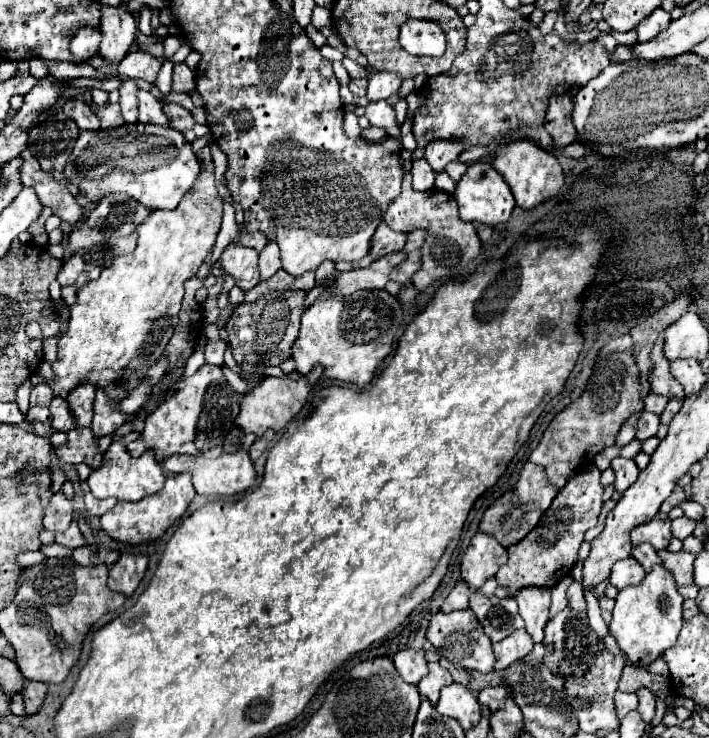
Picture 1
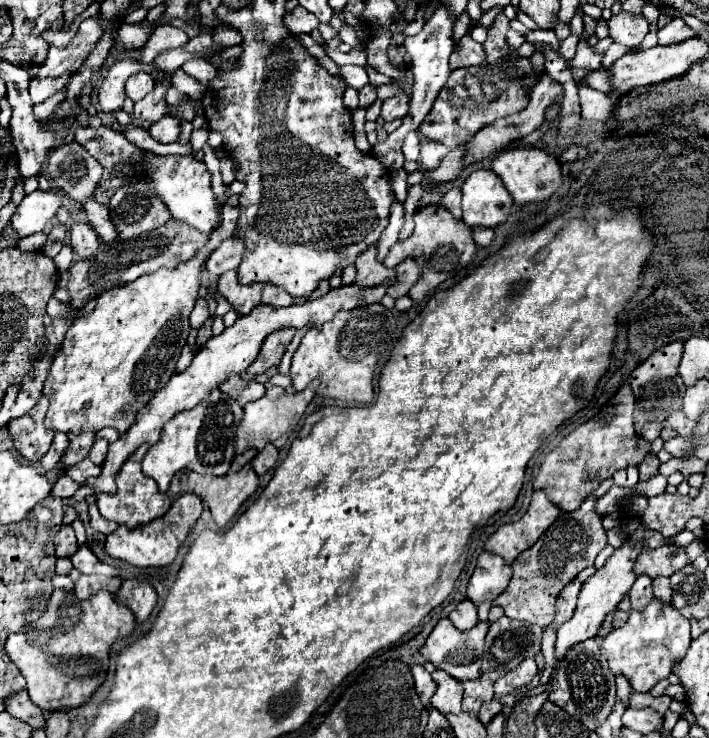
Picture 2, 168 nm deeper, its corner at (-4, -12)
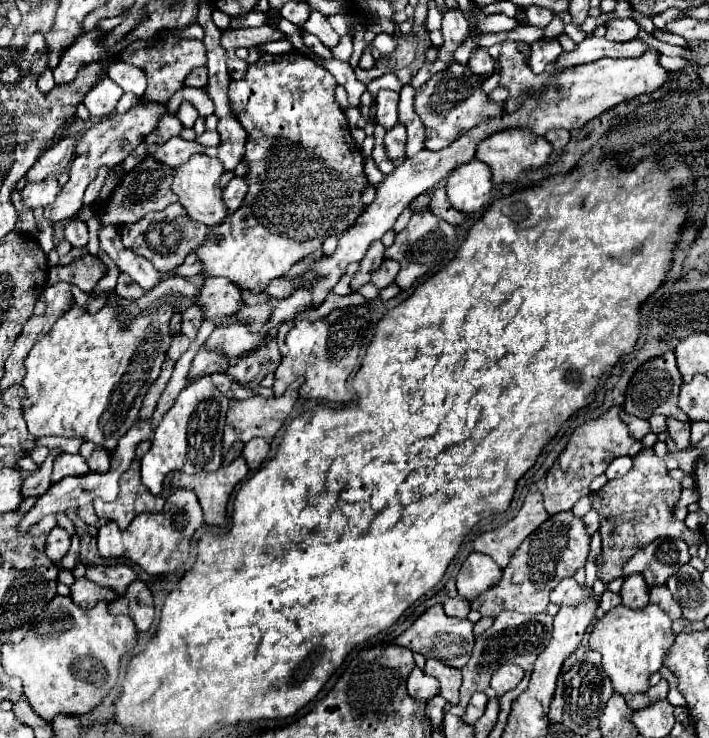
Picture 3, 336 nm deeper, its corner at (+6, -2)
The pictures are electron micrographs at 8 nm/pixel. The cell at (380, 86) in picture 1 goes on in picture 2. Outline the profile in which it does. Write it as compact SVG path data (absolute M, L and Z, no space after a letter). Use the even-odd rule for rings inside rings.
M398 94L398 96L390 98L390 100L384 100L382 118L386 122L392 122L396 118L404 118L406 112L408 112L408 102L410 102L410 98L406 94Z

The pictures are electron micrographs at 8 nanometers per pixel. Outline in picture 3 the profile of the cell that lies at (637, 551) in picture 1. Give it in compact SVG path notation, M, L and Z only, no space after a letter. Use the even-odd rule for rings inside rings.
M652 586L650 588L650 602L662 606L670 614L670 618L674 618L674 620L678 620L682 616L680 606L674 602L674 598L666 586Z

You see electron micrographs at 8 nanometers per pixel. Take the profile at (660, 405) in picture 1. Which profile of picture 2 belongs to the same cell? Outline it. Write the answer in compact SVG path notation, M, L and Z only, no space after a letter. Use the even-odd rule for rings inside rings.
M648 422L642 428L642 438L648 440L648 442L652 442L652 440L656 440L660 436L660 430L662 430L662 424L660 422Z

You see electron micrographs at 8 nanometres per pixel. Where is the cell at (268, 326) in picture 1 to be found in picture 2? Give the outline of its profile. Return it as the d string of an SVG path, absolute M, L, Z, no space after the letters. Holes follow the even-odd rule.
M278 330L278 332L272 332L264 340L258 358L248 366L246 372L252 374L252 376L258 376L258 374L264 374L270 366L278 366L280 360L282 360L282 354L286 350L286 346L292 340L292 336L294 336L294 330Z

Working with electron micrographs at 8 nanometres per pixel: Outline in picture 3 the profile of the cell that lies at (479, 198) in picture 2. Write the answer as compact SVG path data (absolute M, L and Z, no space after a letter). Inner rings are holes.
M476 158L458 166L446 182L446 194L450 204L464 214L482 212L490 202L490 192L492 192L490 168L478 162Z

